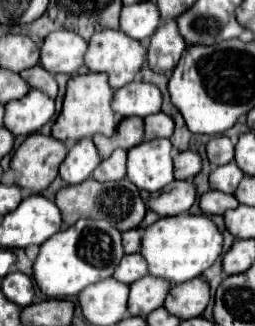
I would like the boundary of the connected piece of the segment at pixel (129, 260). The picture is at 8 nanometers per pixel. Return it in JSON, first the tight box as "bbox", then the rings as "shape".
{"bbox":[113,254,149,284],"shape":[[[127,254],[123,258],[123,262],[117,266],[113,278],[123,282],[123,284],[133,284],[135,280],[147,276],[149,270],[147,270],[147,262],[141,254]]]}

